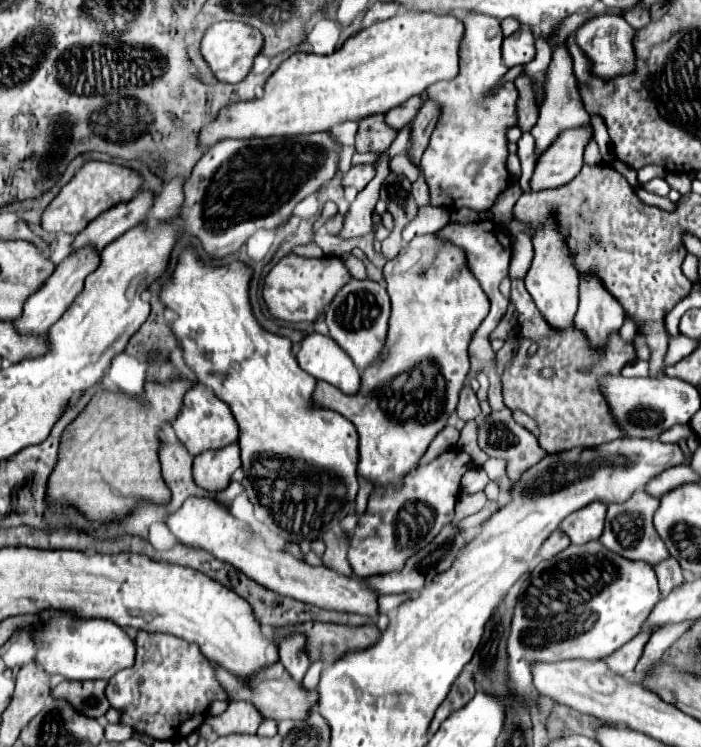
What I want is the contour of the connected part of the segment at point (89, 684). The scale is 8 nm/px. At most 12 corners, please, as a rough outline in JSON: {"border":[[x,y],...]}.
{"border":[[62,681],[50,697],[66,699],[82,715],[110,709],[106,681]]}

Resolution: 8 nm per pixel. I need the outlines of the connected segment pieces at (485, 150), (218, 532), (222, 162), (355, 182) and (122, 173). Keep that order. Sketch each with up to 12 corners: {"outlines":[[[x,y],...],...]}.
{"outlines":[[[464,13],[420,167],[432,205],[490,209],[516,125],[502,27]],[[188,497],[166,525],[278,595],[378,615],[360,579],[270,551],[212,497]],[[326,133],[224,139],[184,185],[212,257],[330,181]],[[352,165],[342,185],[362,191],[372,181],[374,165]],[[88,161],[42,213],[48,233],[78,235],[130,201],[138,173]]]}

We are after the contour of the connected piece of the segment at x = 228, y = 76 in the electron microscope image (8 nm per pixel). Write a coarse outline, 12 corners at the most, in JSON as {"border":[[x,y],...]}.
{"border":[[238,21],[206,29],[200,55],[218,81],[240,83],[262,49]]}

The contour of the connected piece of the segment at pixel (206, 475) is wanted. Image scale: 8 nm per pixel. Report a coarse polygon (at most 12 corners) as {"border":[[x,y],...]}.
{"border":[[238,443],[194,457],[194,481],[220,491],[240,467]]}

